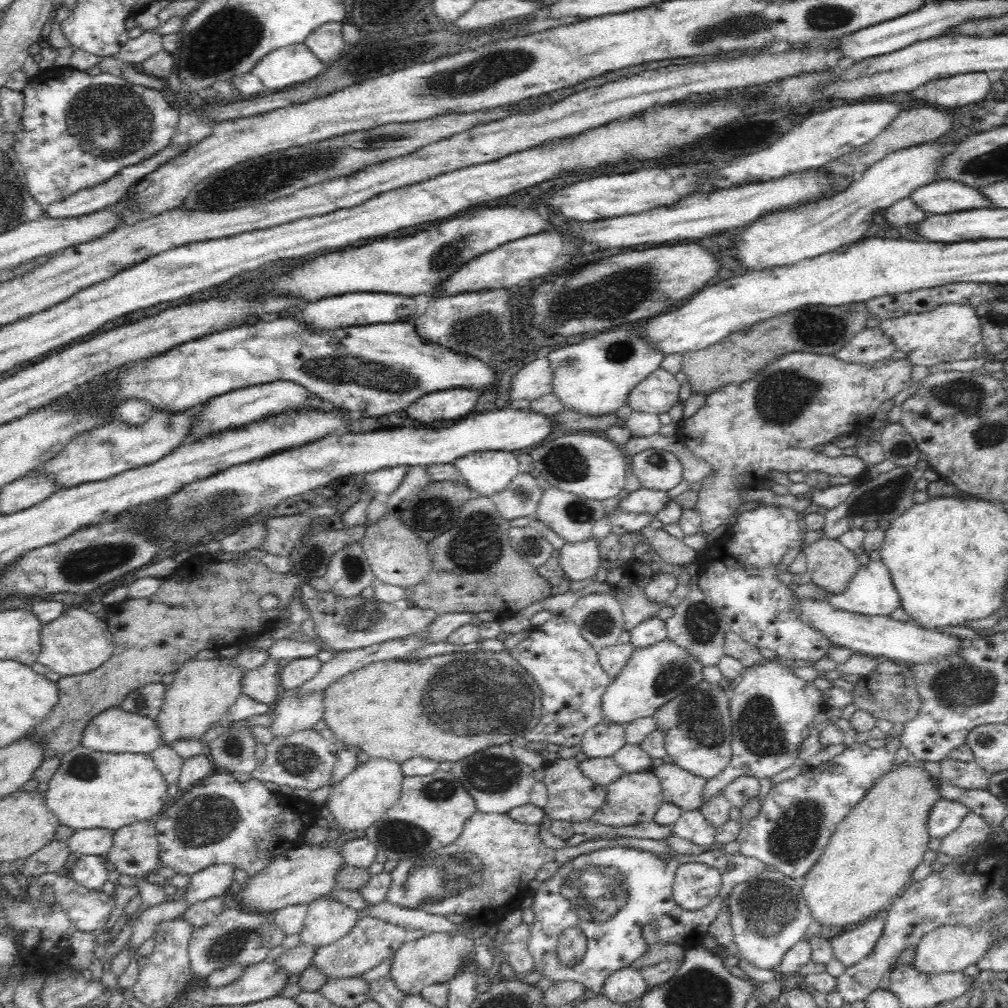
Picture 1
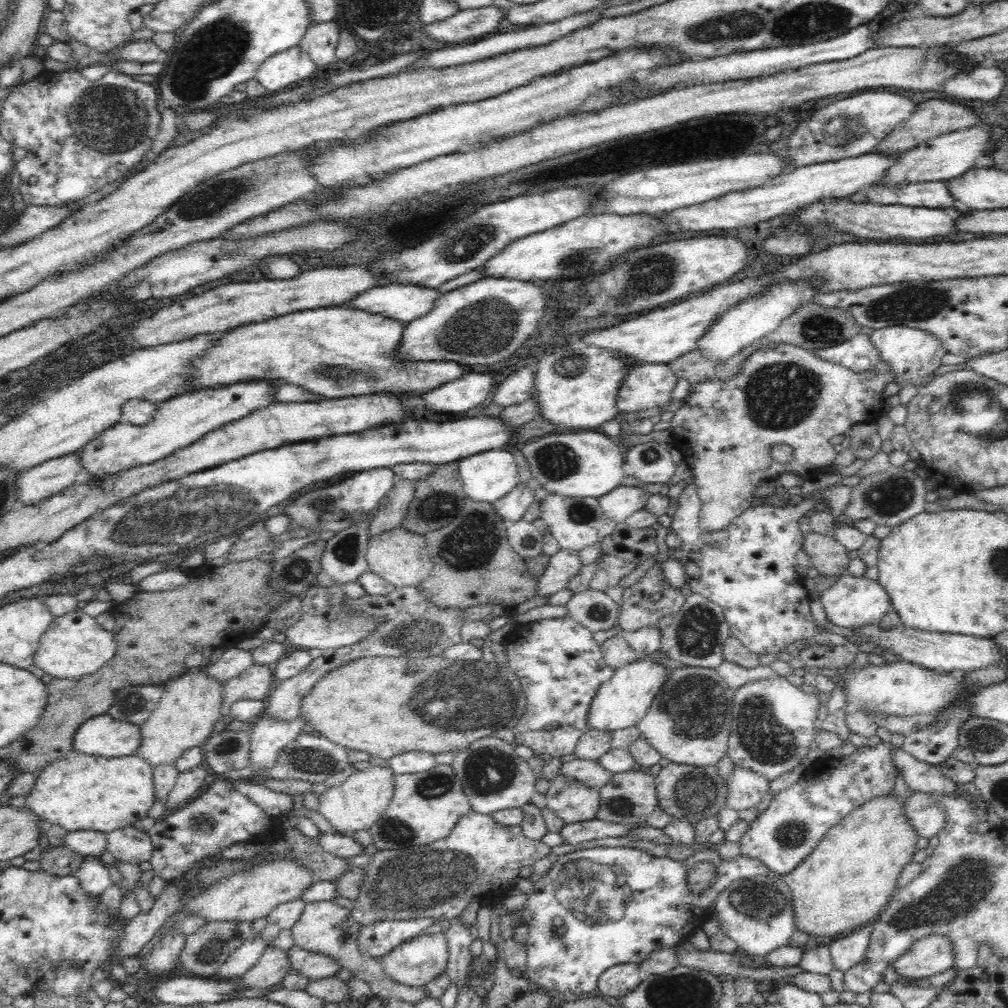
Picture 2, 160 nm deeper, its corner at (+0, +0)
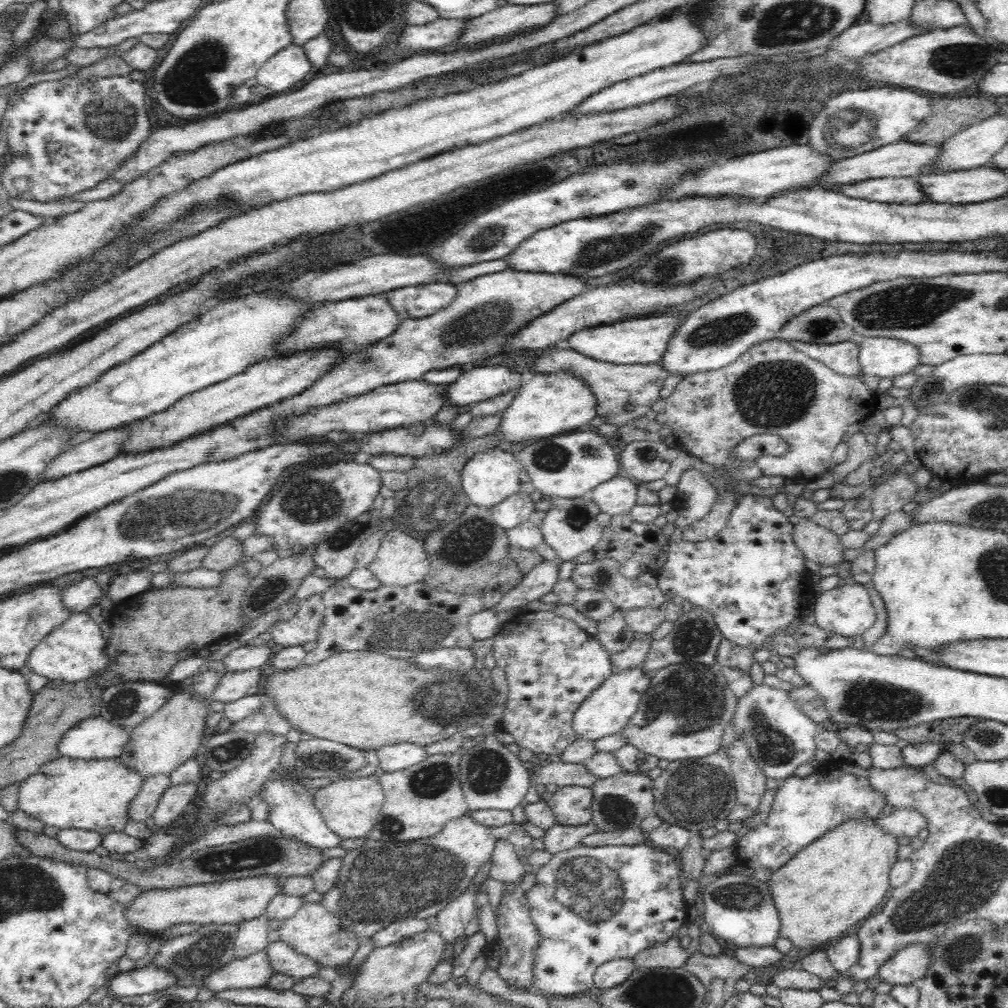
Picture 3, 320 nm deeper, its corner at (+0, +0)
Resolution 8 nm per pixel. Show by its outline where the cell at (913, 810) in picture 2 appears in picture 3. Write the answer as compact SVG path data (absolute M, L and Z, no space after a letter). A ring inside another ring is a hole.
M895 808L890 814L880 815L874 821L884 833L895 837L912 838L918 830L927 827L926 818L916 809Z

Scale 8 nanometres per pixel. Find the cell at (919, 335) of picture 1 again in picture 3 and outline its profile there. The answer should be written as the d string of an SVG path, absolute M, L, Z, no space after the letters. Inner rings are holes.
M870 337L858 344L858 363L864 375L894 378L912 372L920 364L920 353L906 341Z

